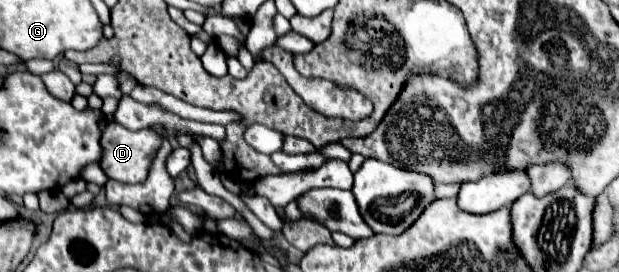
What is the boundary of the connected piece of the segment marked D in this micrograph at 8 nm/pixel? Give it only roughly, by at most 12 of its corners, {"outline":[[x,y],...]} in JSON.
{"outline":[[110,122],[102,134],[104,174],[118,182],[146,180],[160,148],[148,128]]}

